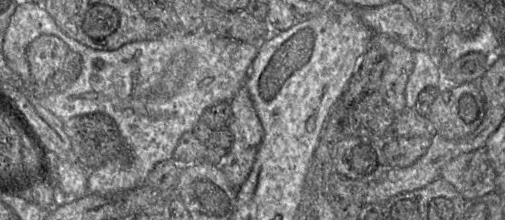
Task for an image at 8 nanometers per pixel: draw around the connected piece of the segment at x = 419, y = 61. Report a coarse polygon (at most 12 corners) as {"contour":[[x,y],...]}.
{"contour":[[413,51],[414,68],[405,87],[406,108],[414,108],[428,86],[448,89],[440,56]]}

